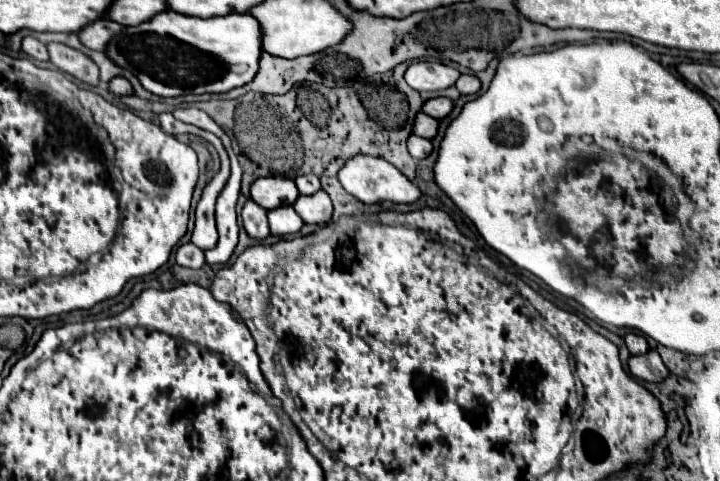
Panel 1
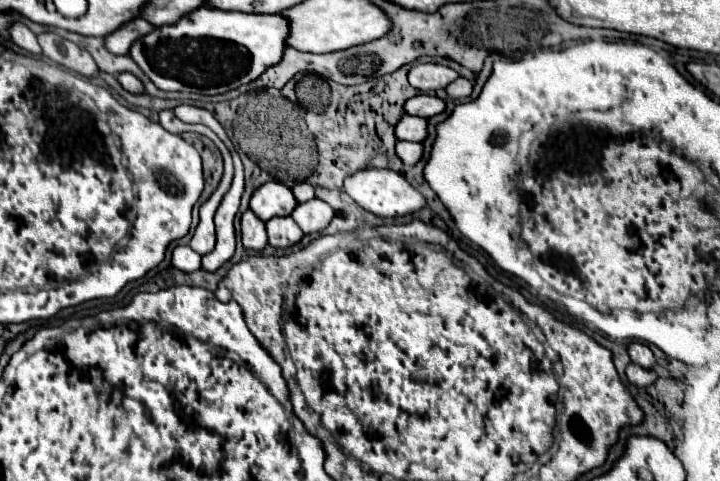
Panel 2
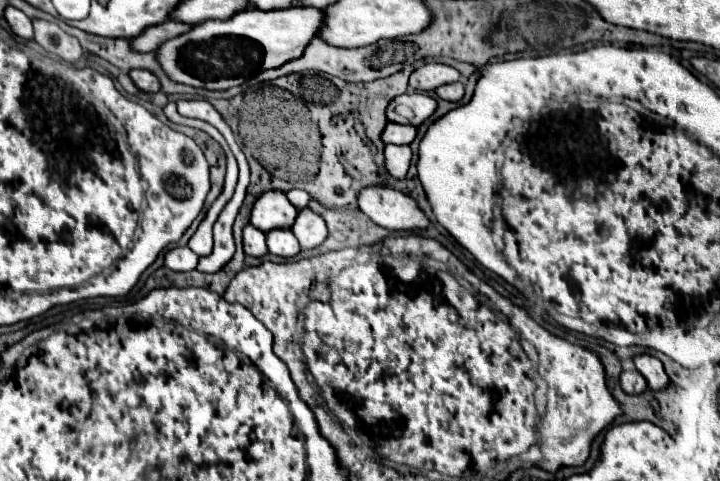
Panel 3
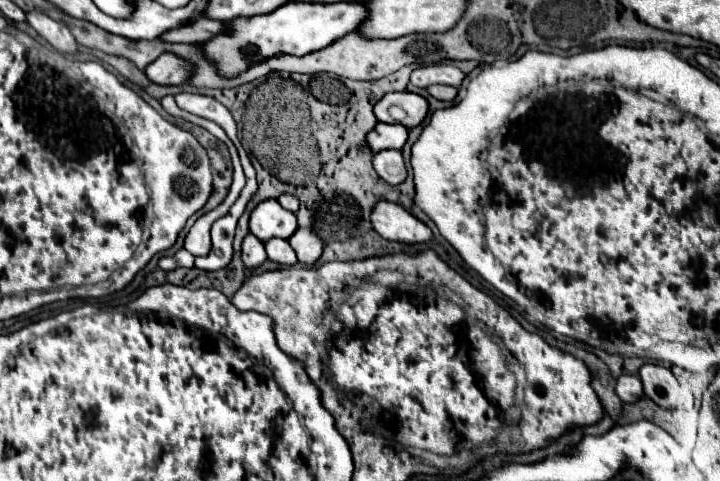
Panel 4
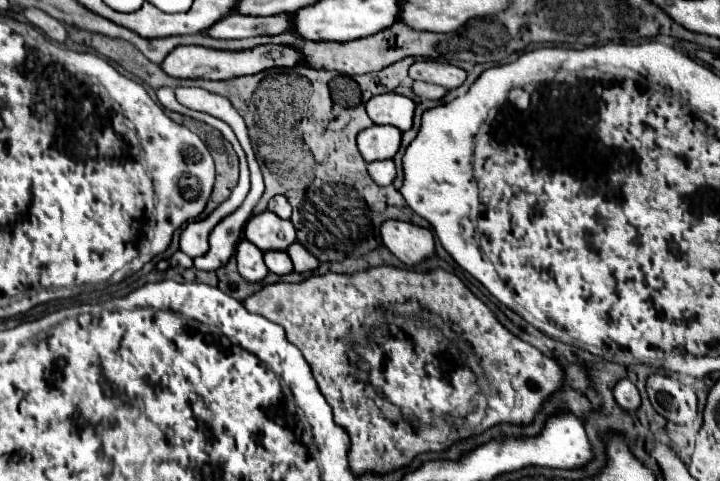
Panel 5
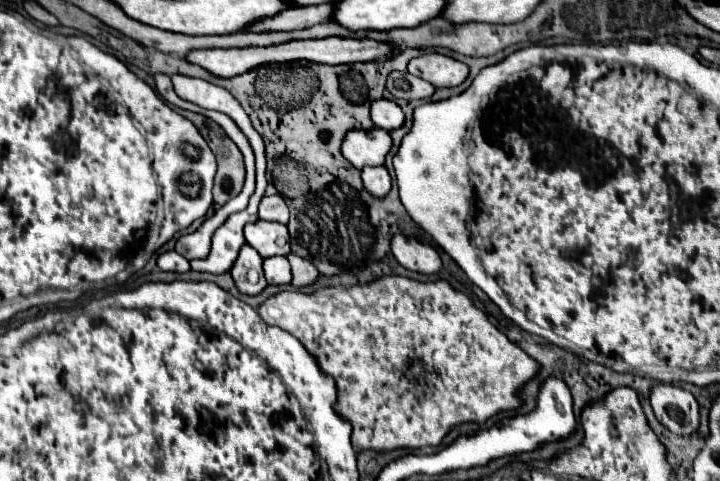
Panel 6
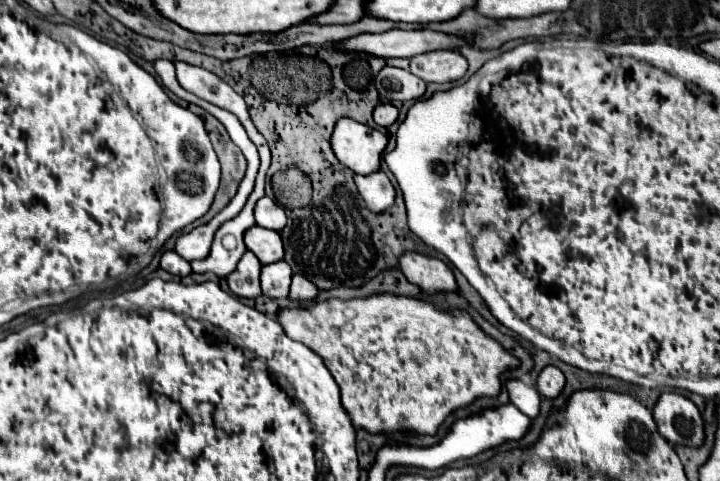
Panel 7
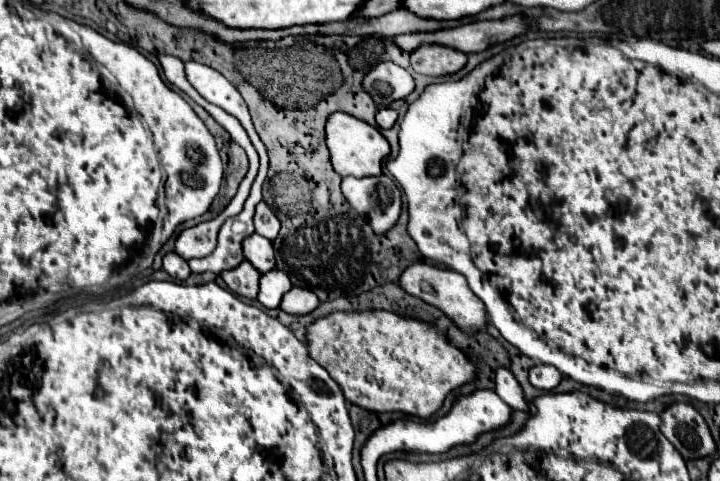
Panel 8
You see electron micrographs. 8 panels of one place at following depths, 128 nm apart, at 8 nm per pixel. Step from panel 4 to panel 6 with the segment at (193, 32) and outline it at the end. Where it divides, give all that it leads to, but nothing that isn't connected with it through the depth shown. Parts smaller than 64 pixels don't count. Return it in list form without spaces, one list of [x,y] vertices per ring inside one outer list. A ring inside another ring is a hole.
[[[318,4],[318,6],[304,6],[304,8],[286,8],[274,16],[266,16],[266,20],[256,20],[246,32],[278,32],[278,30],[302,30],[314,24],[330,22],[334,4]]]

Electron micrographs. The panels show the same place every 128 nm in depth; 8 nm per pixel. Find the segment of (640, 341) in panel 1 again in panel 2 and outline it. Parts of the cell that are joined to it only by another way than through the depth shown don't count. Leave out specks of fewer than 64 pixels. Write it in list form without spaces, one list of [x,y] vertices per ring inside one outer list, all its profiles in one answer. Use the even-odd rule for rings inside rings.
[[[630,342],[628,344],[628,354],[632,358],[632,362],[644,366],[644,368],[654,368],[656,360],[654,360],[654,354],[652,350],[646,346],[646,344],[640,344],[640,342]]]

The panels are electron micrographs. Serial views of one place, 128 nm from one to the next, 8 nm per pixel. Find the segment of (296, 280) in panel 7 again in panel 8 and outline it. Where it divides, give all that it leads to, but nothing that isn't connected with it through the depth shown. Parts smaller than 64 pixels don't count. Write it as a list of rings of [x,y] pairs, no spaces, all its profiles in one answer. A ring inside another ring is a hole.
[[[294,286],[292,290],[288,290],[282,298],[280,308],[288,314],[308,314],[312,312],[316,306],[320,304],[318,296],[314,292],[310,292],[308,288],[298,288]]]

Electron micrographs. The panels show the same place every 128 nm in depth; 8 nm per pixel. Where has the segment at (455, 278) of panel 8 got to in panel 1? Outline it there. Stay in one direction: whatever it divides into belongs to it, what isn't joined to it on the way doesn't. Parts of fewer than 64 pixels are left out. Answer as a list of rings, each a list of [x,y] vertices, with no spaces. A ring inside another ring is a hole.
[[[354,156],[350,160],[346,160],[346,164],[340,168],[338,172],[338,180],[344,186],[346,192],[350,192],[354,198],[372,204],[372,202],[380,202],[380,200],[388,200],[394,204],[412,204],[420,198],[420,190],[418,186],[414,186],[398,168],[394,168],[390,162],[376,158],[376,156]]]

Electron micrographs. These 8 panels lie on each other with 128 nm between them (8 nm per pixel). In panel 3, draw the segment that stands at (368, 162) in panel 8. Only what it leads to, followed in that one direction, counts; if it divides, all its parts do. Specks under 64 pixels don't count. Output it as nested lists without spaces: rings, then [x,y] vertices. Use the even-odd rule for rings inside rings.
[[[388,122],[386,130],[382,132],[382,140],[386,144],[410,144],[414,138],[416,138],[416,128],[410,124]]]

